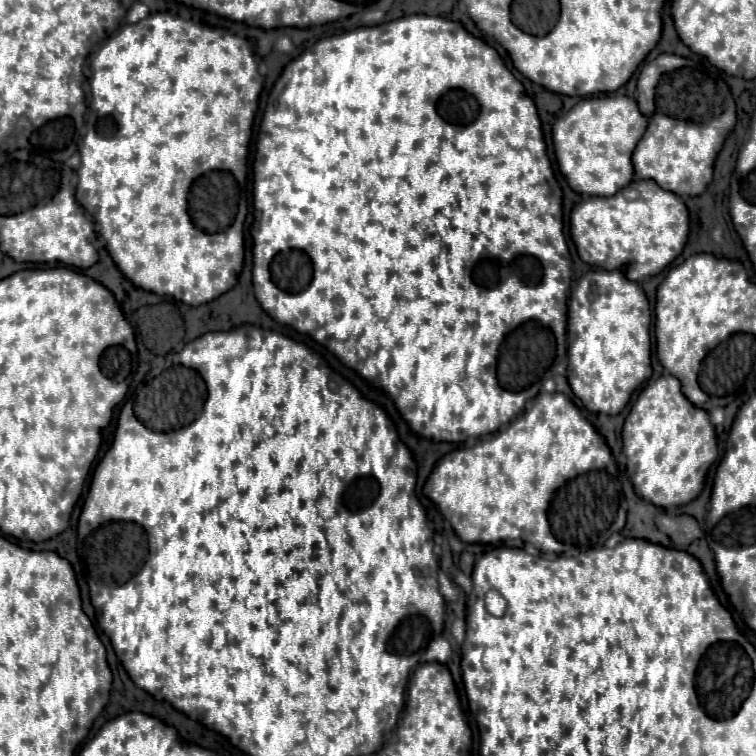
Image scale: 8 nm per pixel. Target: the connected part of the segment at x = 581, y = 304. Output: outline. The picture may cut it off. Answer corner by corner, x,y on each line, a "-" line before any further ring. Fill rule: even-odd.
592,270
584,274
570,294
568,310
568,382
590,412
618,414
632,392
650,378
650,302
644,290
624,276
624,270

